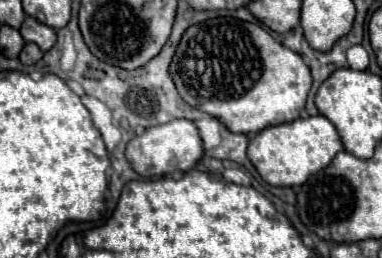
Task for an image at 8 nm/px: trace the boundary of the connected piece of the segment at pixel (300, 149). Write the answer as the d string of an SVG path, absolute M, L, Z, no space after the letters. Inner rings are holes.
M300 117L292 123L272 125L260 131L248 145L248 159L260 173L260 177L276 187L296 187L306 181L306 177L318 173L318 169L326 169L342 147L342 139L336 127L324 117Z

